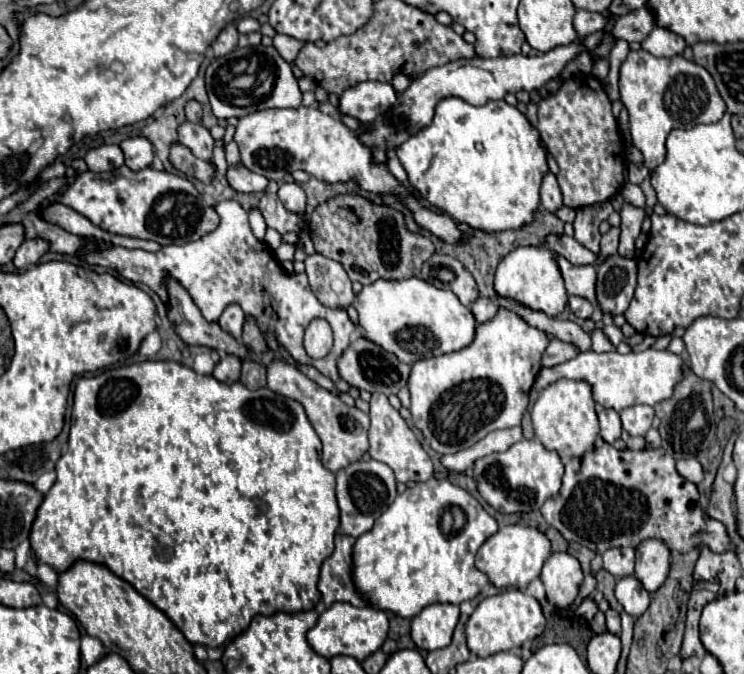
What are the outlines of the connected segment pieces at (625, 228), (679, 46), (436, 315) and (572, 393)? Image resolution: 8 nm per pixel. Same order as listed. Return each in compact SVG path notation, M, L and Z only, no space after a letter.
M623 204L621 210L621 232L624 232L624 257L636 258L635 241L641 234L641 222L645 218L645 208Z
M655 26L651 34L641 42L641 46L653 56L677 56L683 54L687 42L681 36L673 34L671 30L663 30Z
M415 276L405 280L379 278L361 288L353 306L359 314L361 336L395 354L405 364L461 350L469 346L475 336L475 318L471 310L449 290L435 288Z
M565 378L557 380L555 384L551 384L539 394L531 410L531 418L533 418L535 438L547 450L555 450L561 458L583 456L585 452L593 450L595 440L599 436L595 402L591 396L591 386L587 386L587 382L575 382L575 380L565 380Z

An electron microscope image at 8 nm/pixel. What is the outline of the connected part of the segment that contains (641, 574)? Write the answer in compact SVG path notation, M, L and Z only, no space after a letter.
M643 540L637 546L637 562L635 562L635 578L643 584L643 588L653 594L659 590L669 574L669 550L659 540Z

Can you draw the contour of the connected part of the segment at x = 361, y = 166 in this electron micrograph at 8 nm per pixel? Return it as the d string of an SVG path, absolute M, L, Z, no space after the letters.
M317 106L253 112L239 120L235 142L239 146L239 152L243 150L243 164L251 172L263 174L269 180L281 180L287 172L293 170L307 170L311 176L331 184L353 178L363 190L369 190L373 194L397 194L413 210L415 222L421 228L439 236L441 240L459 244L463 238L463 232L457 230L455 222L449 216L441 216L419 204L413 196L405 192L405 188L395 180L389 170L379 170L379 166L371 166L371 154L367 154L365 146L359 146L359 142L355 142L355 134L351 134L341 118L321 112Z

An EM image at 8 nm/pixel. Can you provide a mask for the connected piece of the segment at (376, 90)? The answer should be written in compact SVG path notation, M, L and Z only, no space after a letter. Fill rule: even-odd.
M361 82L339 98L339 110L361 122L375 122L391 106L395 106L397 94L391 84L383 82Z

